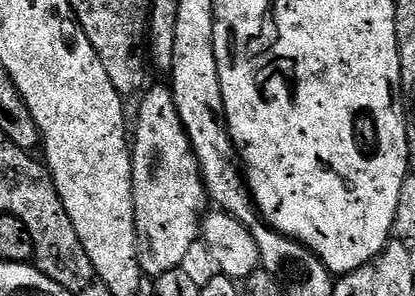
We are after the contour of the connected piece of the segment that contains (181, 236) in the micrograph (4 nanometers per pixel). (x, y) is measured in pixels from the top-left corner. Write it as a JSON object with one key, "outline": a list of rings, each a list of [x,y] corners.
{"outline":[[[172,87],[151,88],[140,97],[137,133],[132,133],[131,151],[137,253],[142,273],[156,278],[186,263],[184,260],[193,243],[196,240],[198,243],[201,236],[201,225],[207,212],[205,204],[210,203],[210,198],[199,158],[193,152],[187,130],[179,118]]]}

